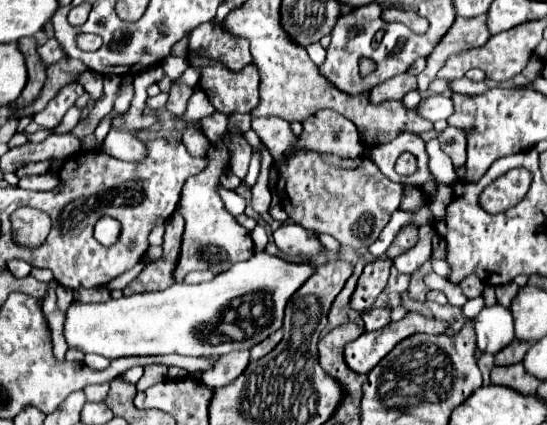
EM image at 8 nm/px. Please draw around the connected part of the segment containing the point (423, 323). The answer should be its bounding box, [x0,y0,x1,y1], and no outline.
[345,313,449,373]

